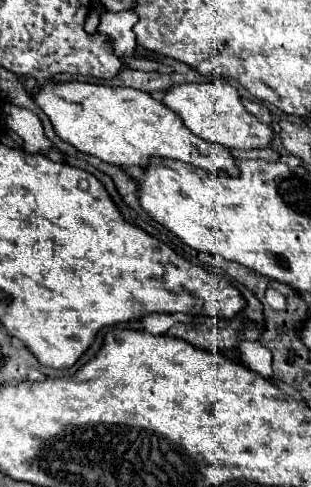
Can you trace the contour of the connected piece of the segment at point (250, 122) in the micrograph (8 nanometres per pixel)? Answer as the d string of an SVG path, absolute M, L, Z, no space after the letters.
M220 79L210 83L176 85L166 91L164 105L172 107L172 111L186 121L186 127L194 135L230 149L264 149L274 139L272 127L250 115L242 105L238 91L230 83Z

